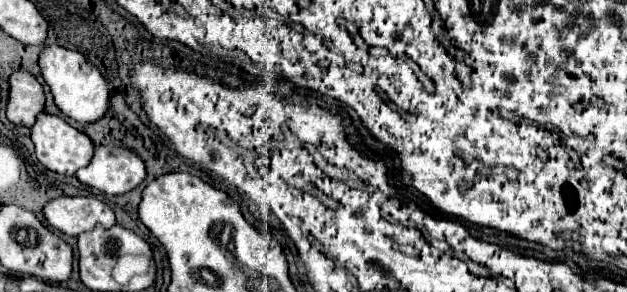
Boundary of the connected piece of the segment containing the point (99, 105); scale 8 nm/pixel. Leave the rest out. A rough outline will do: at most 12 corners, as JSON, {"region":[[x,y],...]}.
{"region":[[45,46],[41,74],[81,124],[107,114],[109,82],[79,52]]}

